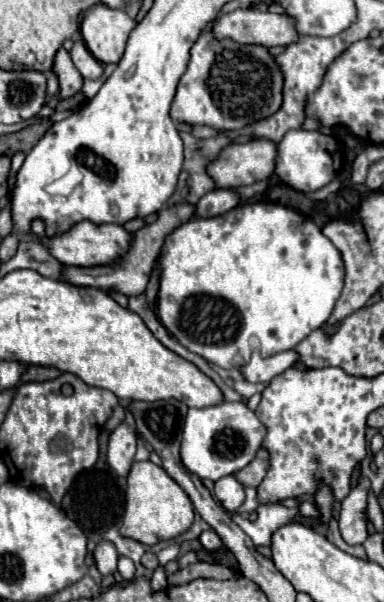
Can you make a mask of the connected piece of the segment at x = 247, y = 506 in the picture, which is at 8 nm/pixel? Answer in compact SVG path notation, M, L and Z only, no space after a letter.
M246 488L246 502L240 506L240 512L254 512L260 506L256 500L256 488Z

